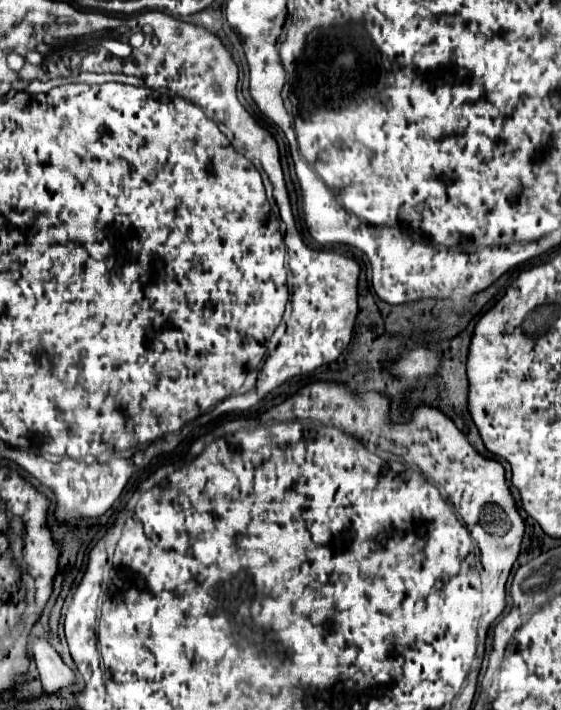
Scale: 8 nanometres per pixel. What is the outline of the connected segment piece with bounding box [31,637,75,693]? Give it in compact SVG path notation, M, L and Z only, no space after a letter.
M43 637L31 639L31 651L41 675L43 689L47 693L57 693L65 687L75 685L75 673L61 661L61 657L47 639Z

